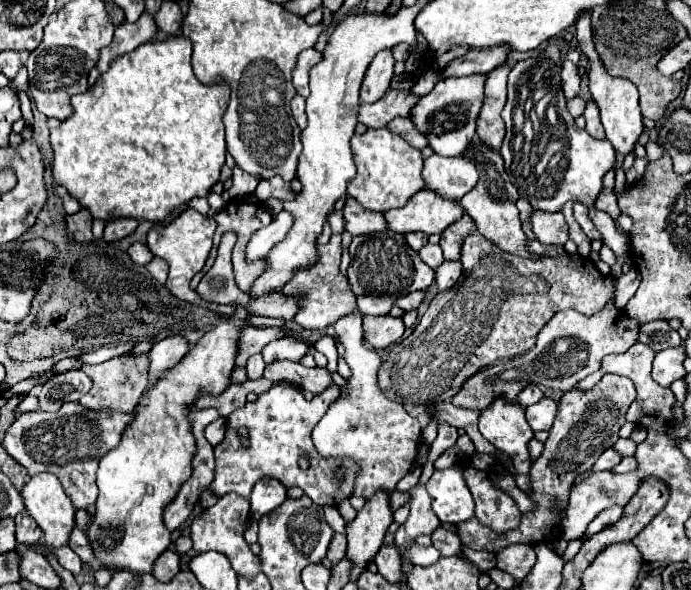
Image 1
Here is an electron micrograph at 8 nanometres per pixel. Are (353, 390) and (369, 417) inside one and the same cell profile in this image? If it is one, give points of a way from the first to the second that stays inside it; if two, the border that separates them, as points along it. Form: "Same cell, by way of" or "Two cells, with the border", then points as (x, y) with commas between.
Same cell, by way of (361, 401)

